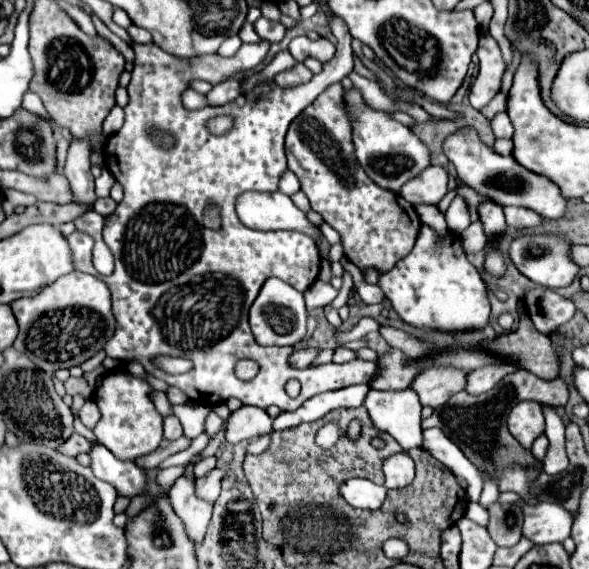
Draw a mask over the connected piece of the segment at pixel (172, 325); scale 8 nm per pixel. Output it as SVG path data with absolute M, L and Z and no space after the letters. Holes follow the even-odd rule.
M334 16L330 28L332 34L338 38L336 56L330 62L322 64L320 74L314 74L308 84L298 84L292 88L280 88L274 80L264 80L248 92L248 100L242 108L230 102L224 106L186 110L182 106L182 92L188 88L188 82L192 80L206 80L210 84L220 84L226 82L230 76L234 76L236 72L252 68L252 64L260 64L266 58L270 42L264 40L260 44L242 44L236 56L232 58L224 58L220 54L176 58L164 52L154 42L150 44L130 42L130 48L134 50L136 58L132 80L128 86L130 104L124 108L126 122L120 132L108 136L104 146L106 168L124 188L124 200L106 218L102 230L102 238L114 256L114 272L110 276L102 276L100 280L106 282L112 292L112 312L116 316L116 332L106 342L104 352L116 360L138 360L148 374L166 380L170 386L180 388L194 404L214 406L218 402L226 402L228 398L238 398L242 404L258 406L262 410L274 404L282 412L292 412L300 408L308 398L320 392L340 390L352 384L370 384L378 368L376 362L350 360L346 364L330 362L316 368L294 370L286 362L286 358L292 354L292 346L260 346L256 344L248 326L248 310L266 278L278 276L296 290L304 292L308 286L316 282L320 274L318 246L310 236L304 236L302 232L294 230L260 232L246 228L236 216L234 202L246 190L266 190L266 192L278 190L278 180L286 170L285 136L290 122L306 106L310 106L326 86L340 82L344 76L352 72L354 52L350 48L352 36L348 32L348 26L344 24L344 20ZM214 116L232 116L234 120L232 130L220 136L210 134L208 120L212 120ZM150 130L162 130L174 136L174 146L164 150L150 138ZM210 200L218 202L218 206L224 212L224 226L220 230L208 230L200 224L202 210ZM156 356L190 358L194 362L194 370L188 374L166 374L154 364ZM242 358L250 358L260 364L258 376L248 382L238 380L234 374L234 366ZM288 380L298 380L302 384L298 398L290 398L286 394L284 386Z

